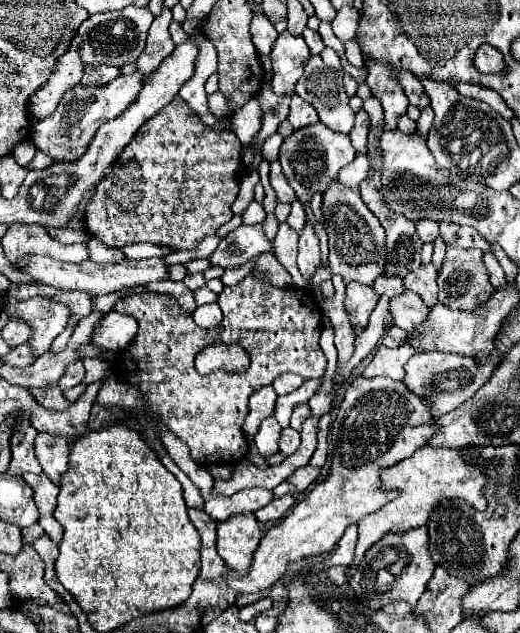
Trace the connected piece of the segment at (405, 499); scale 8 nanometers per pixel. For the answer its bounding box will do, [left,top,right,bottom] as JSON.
[347,445,487,581]

